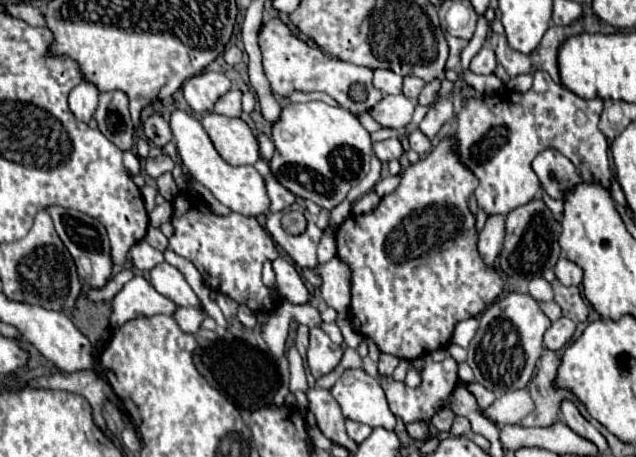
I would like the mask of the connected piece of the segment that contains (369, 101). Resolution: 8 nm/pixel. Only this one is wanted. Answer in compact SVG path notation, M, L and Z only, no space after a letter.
M271 17L267 23L263 23L259 31L259 47L263 53L265 75L275 93L289 95L293 91L323 91L353 115L369 111L369 107L373 107L383 97L383 93L377 91L371 83L373 71L369 67L345 63L337 57L323 53L319 47L309 45L307 41L293 35L293 31L279 17Z

